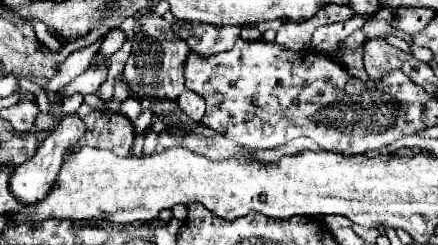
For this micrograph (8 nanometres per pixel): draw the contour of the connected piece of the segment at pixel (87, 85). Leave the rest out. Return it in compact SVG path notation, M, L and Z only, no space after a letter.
M90 68L90 70L86 70L84 74L80 74L76 80L72 80L69 84L64 86L61 93L65 96L72 96L76 94L76 92L80 92L80 94L96 94L96 88L102 84L102 80L108 76L108 72L104 72L106 68Z

